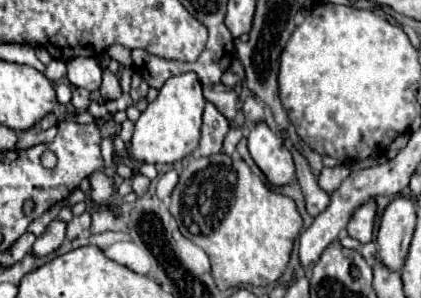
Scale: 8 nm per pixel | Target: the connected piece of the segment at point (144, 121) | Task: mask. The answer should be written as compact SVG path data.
M193 72L173 76L159 90L159 96L149 102L147 110L135 122L135 132L131 138L131 156L149 164L173 164L189 156L199 146L201 114L205 98L201 94L201 84Z

